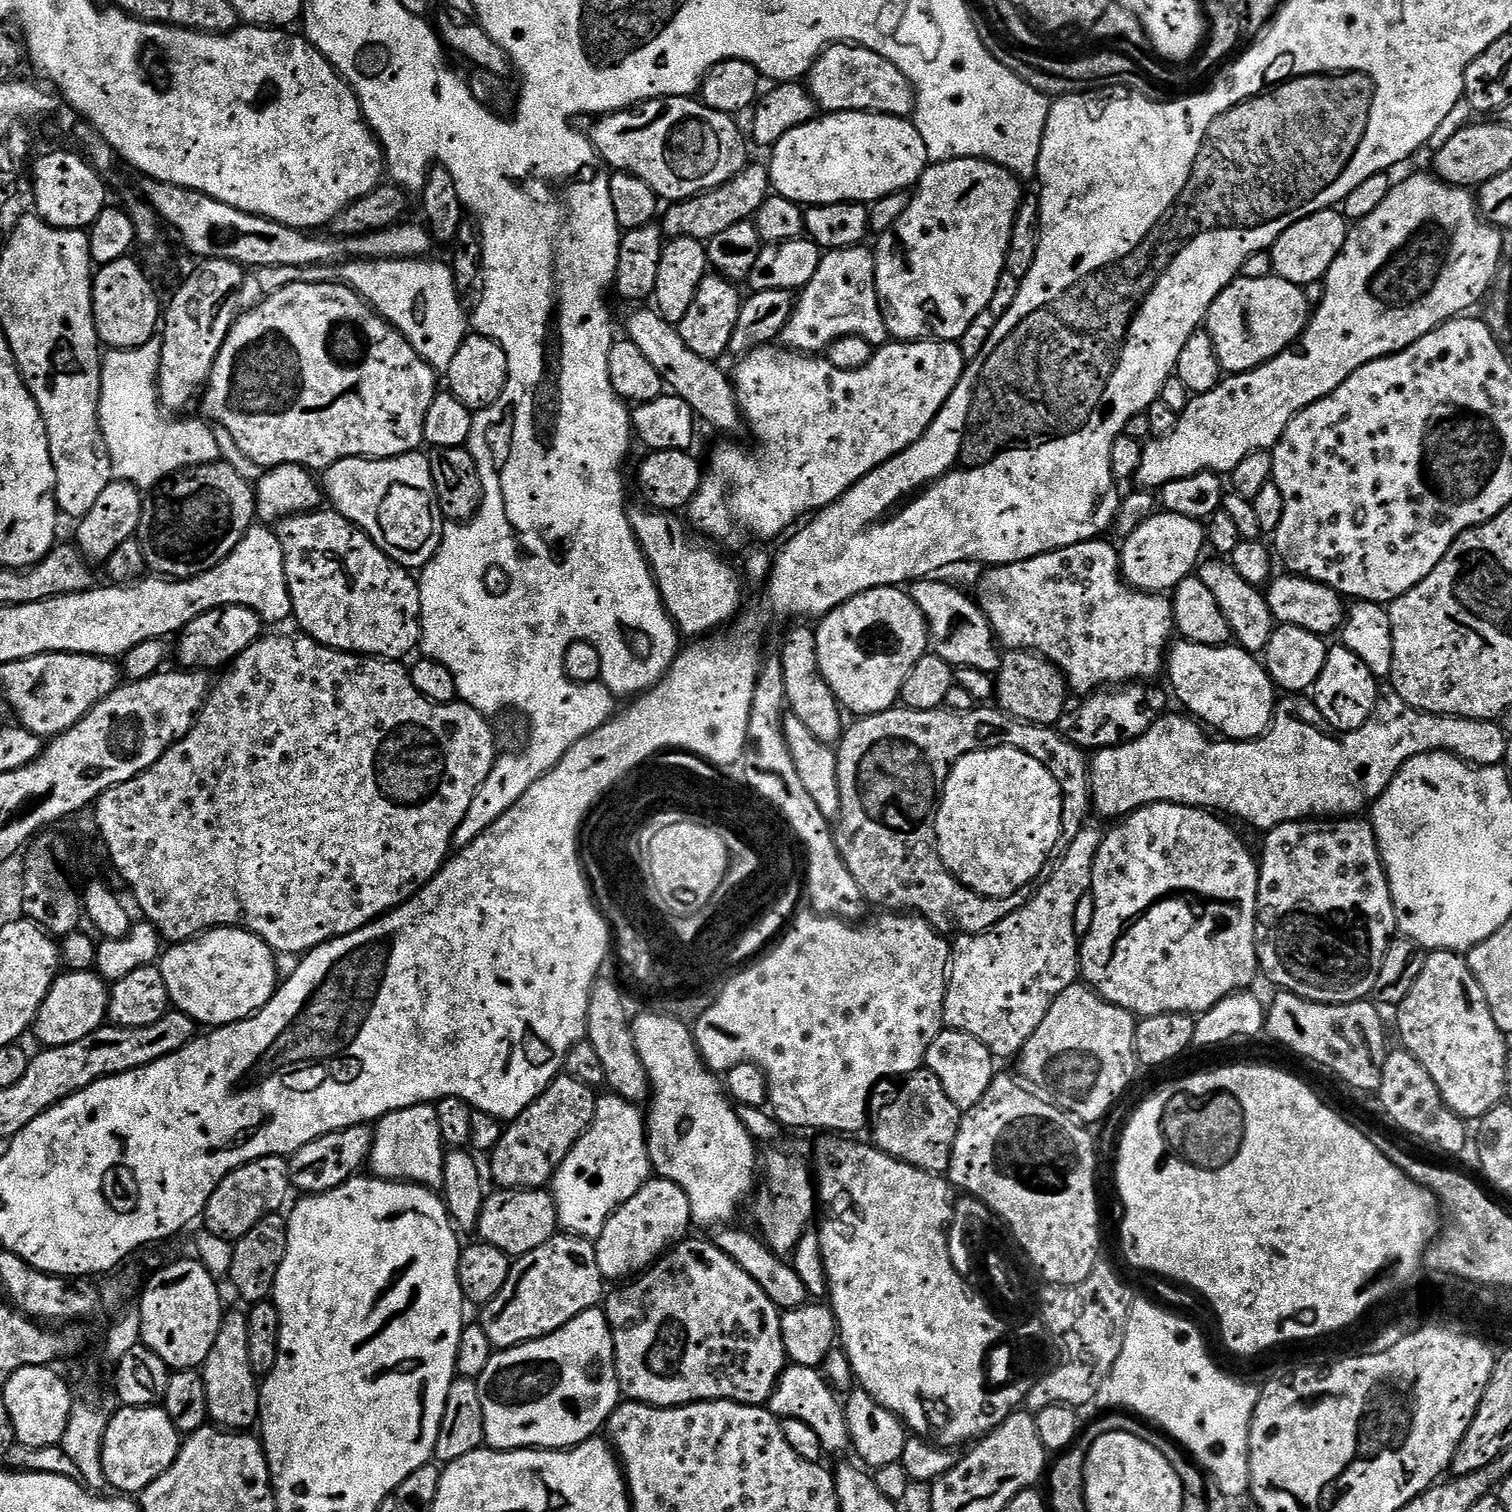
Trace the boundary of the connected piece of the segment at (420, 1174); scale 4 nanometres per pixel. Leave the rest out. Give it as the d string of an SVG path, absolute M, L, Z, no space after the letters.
M415 1104L375 1121L372 1153L366 1164L371 1175L379 1179L403 1180L406 1184L421 1184L423 1188L440 1190L444 1187L442 1170L445 1151L446 1145L442 1130L438 1130L435 1107L432 1104Z

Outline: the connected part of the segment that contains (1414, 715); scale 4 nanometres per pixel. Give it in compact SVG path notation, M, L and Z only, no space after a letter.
M1385 692L1385 696L1383 693L1377 699L1372 717L1358 730L1343 734L1333 734L1323 727L1315 728L1292 716L1291 710L1284 706L1277 707L1271 729L1258 740L1207 740L1205 729L1191 715L1159 716L1146 734L1116 748L1101 748L1091 757L1093 809L1104 816L1123 818L1148 804L1182 804L1189 808L1229 812L1256 828L1271 830L1280 824L1289 824L1291 820L1355 817L1387 790L1401 766L1410 762L1410 758L1427 752L1451 752L1465 764L1482 768L1503 765L1510 740L1496 720L1471 720L1419 712L1397 692Z

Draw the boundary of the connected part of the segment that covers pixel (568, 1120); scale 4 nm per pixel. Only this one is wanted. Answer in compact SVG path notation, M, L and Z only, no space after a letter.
M561 1074L523 1114L505 1127L498 1146L490 1153L493 1185L500 1188L544 1188L551 1185L558 1166L570 1154L580 1136L590 1126L597 1093L567 1074Z

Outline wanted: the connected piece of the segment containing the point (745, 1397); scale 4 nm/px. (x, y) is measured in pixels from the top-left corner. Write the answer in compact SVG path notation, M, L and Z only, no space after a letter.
M685 1238L676 1247L669 1248L651 1268L639 1273L631 1282L617 1287L620 1288L617 1292L609 1291L603 1301L602 1311L608 1319L616 1351L616 1373L620 1379L621 1393L629 1401L653 1404L656 1408L677 1408L683 1404L697 1404L703 1400L733 1400L739 1404L767 1405L778 1378L789 1363L786 1346L783 1345L781 1309L777 1308L774 1302L770 1302L766 1290L762 1290L762 1286L758 1286L758 1282L754 1282L754 1278L750 1278L750 1274L746 1274L746 1270L742 1270L738 1262L734 1262L734 1258L718 1250L715 1242L711 1239L692 1239Z

